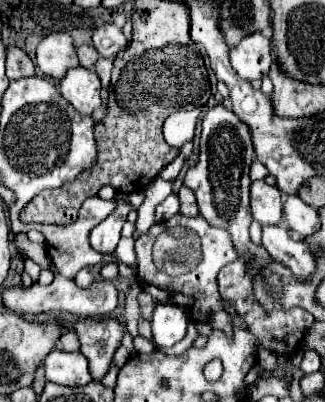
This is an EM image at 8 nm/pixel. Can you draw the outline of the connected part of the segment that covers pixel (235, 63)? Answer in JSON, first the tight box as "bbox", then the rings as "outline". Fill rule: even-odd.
{"bbox":[229,34,273,80],"outline":[[[251,34],[243,38],[243,42],[229,52],[233,70],[243,80],[261,80],[265,74],[269,74],[269,68],[273,64],[271,58],[271,40],[263,34]]]}

